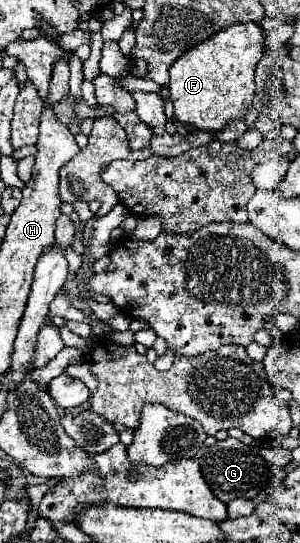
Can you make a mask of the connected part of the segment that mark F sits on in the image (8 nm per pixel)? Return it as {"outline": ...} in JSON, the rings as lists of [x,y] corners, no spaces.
{"outline":[[[239,23],[221,29],[219,33],[211,35],[211,39],[205,39],[205,43],[199,43],[197,47],[189,49],[181,59],[177,59],[177,63],[173,63],[173,67],[169,69],[171,101],[177,119],[201,131],[221,131],[235,119],[243,117],[255,95],[253,77],[255,77],[255,67],[263,55],[263,45],[265,45],[265,31],[257,23]]]}

